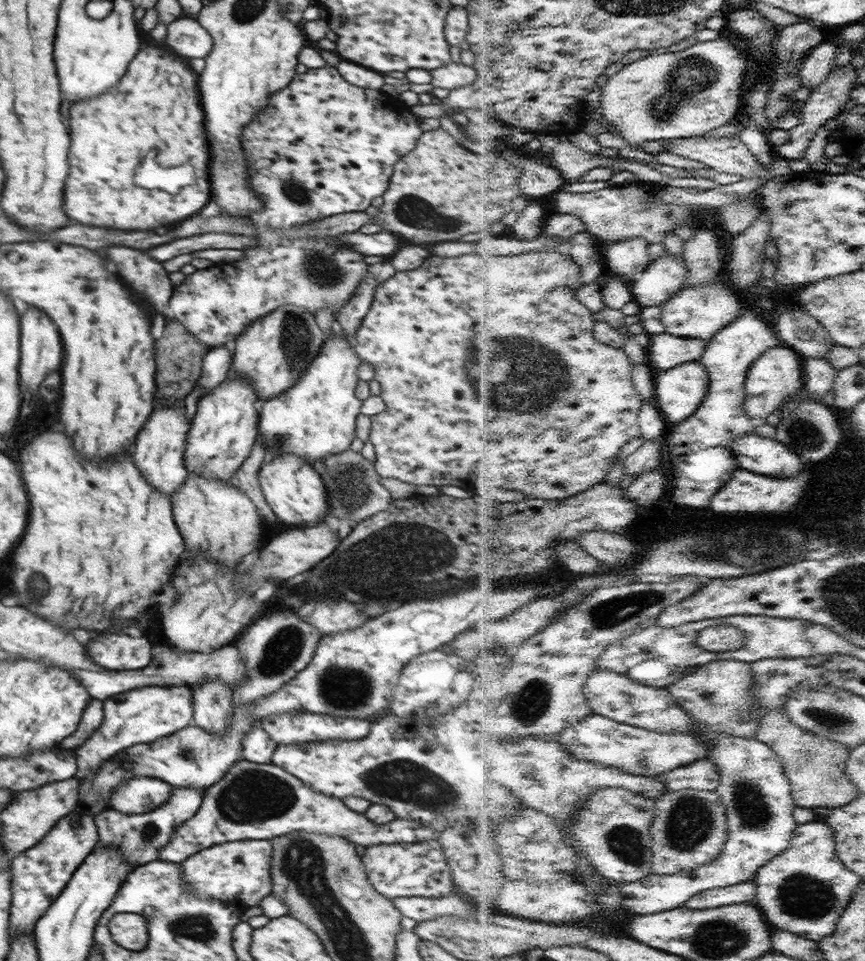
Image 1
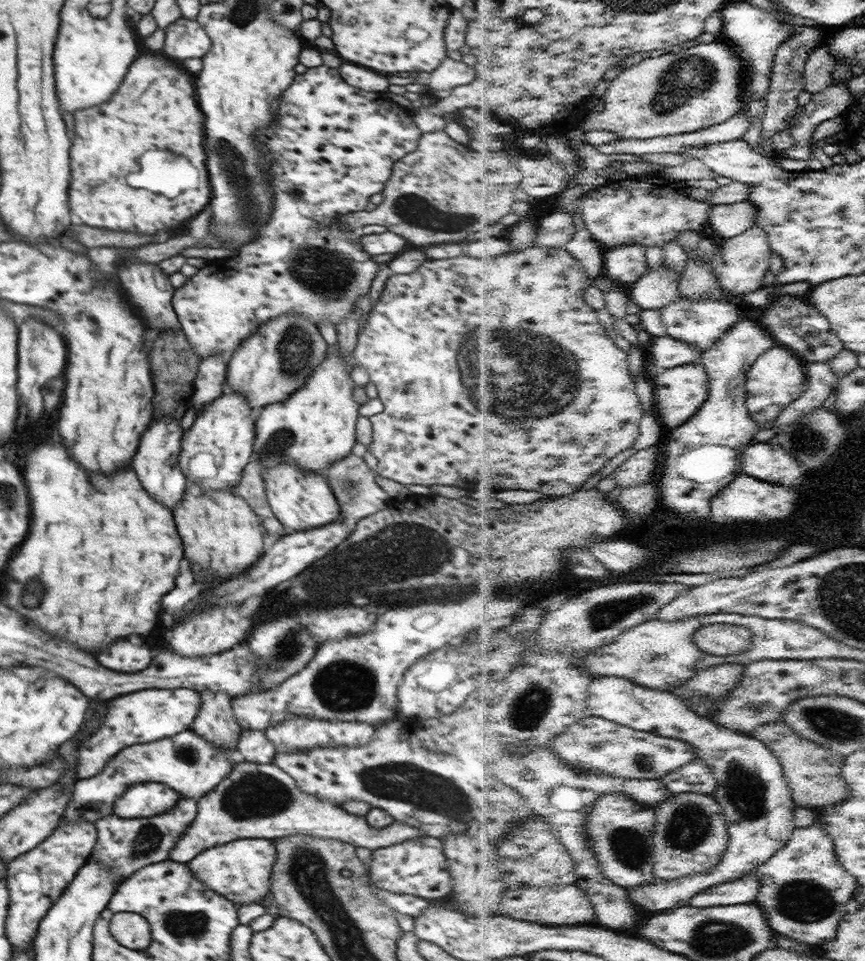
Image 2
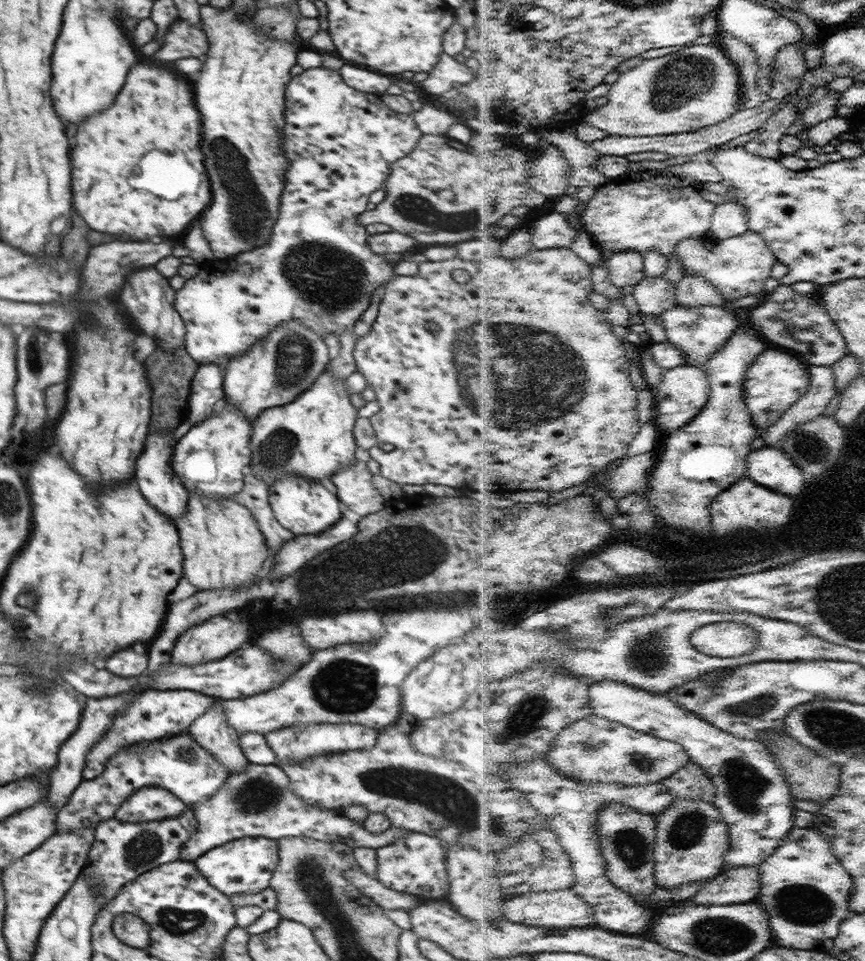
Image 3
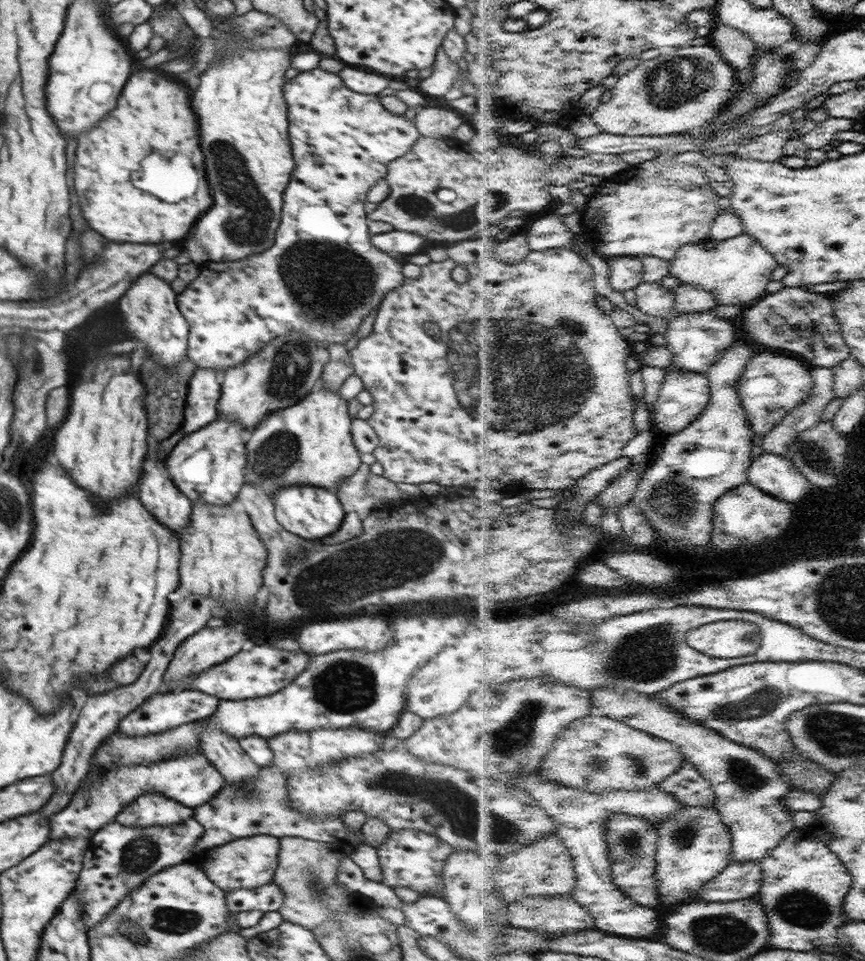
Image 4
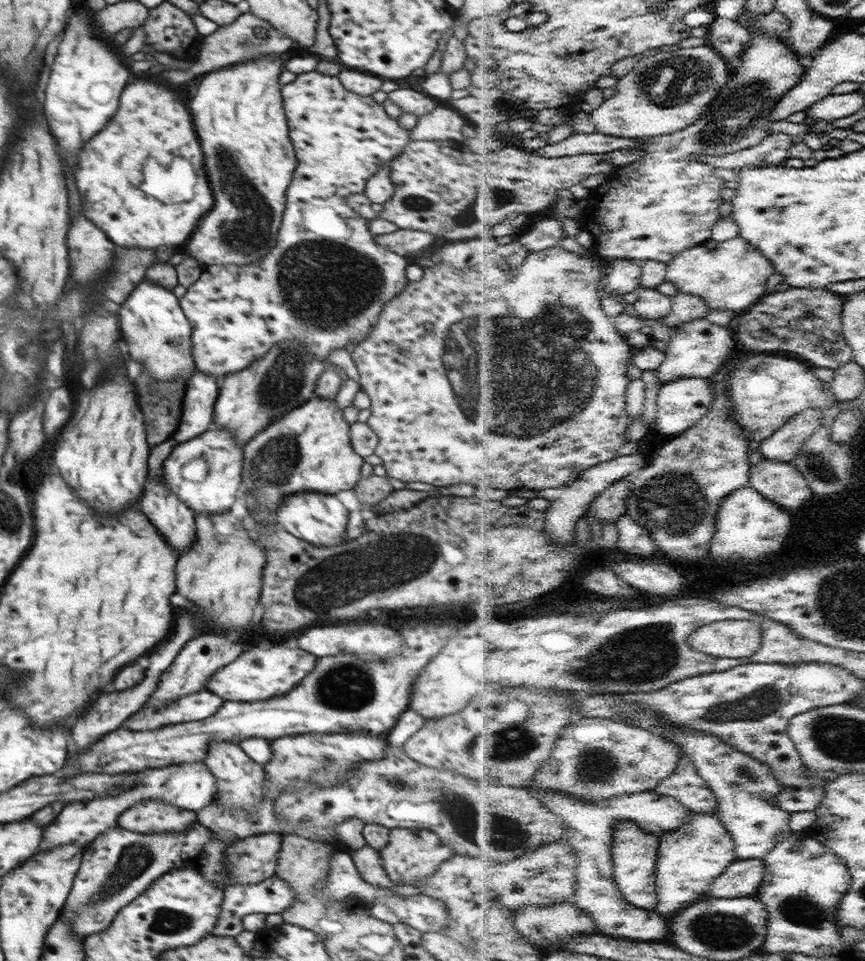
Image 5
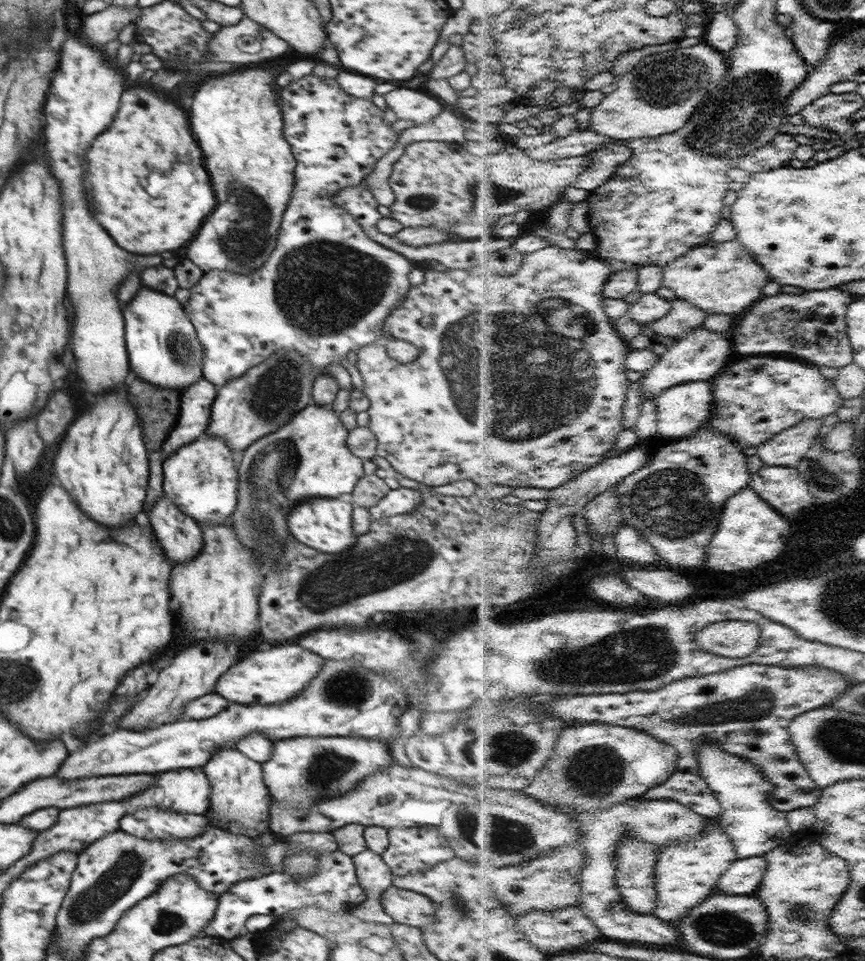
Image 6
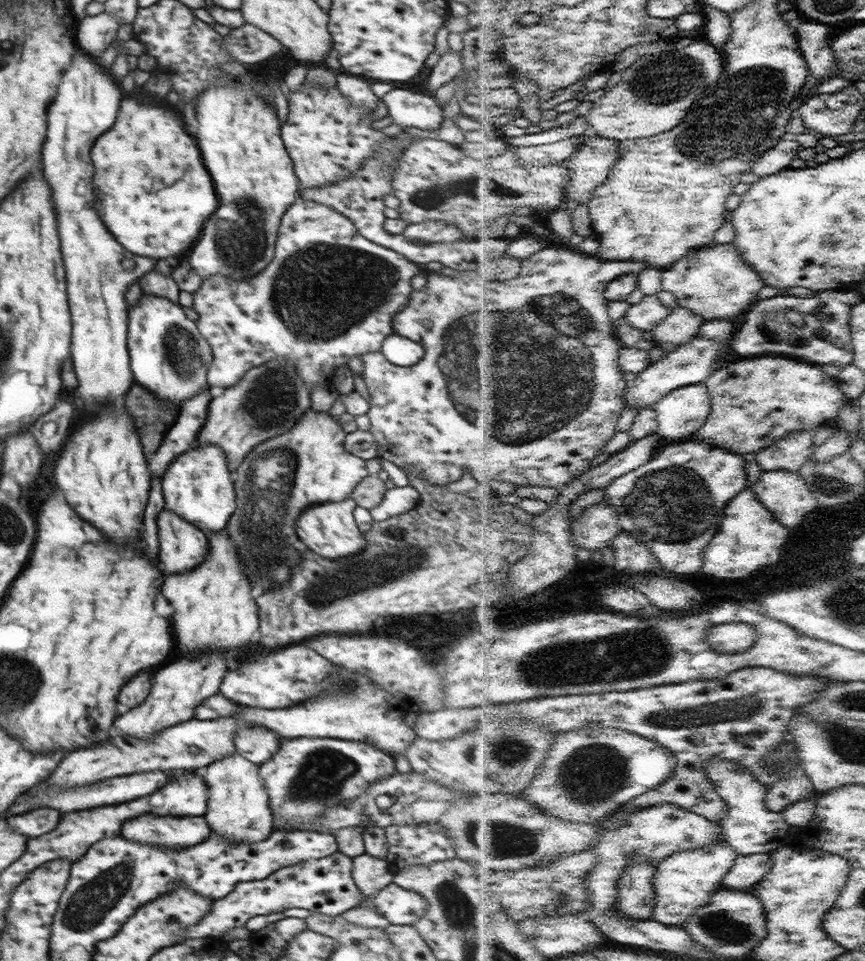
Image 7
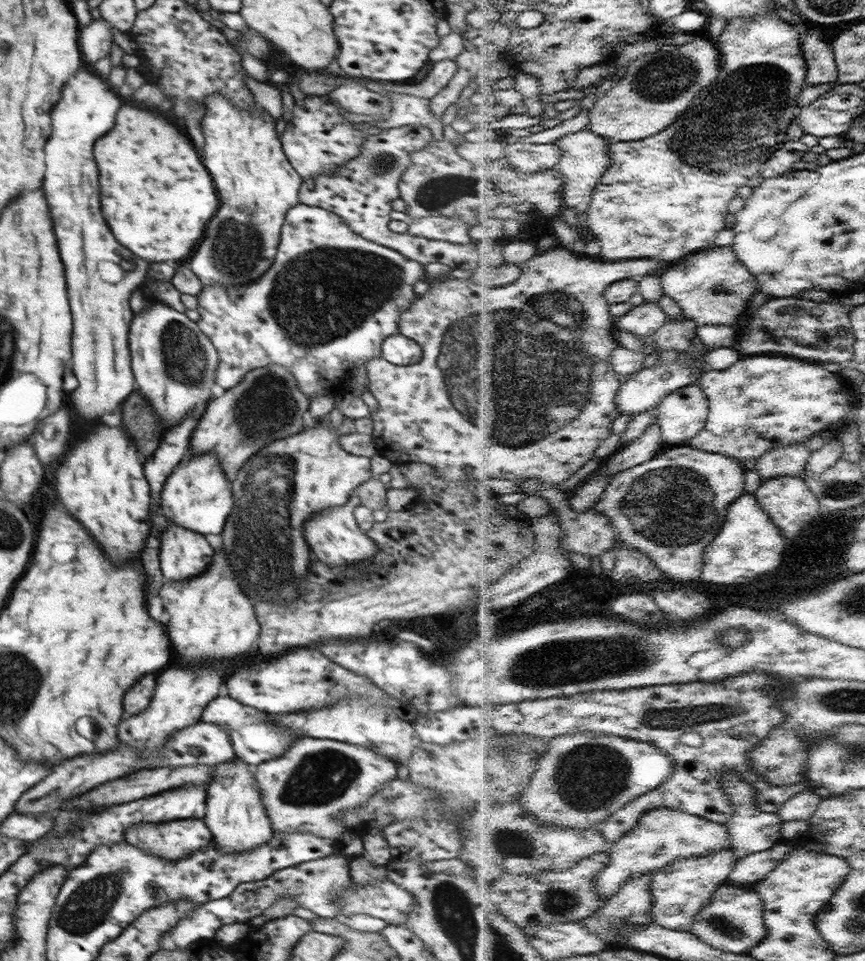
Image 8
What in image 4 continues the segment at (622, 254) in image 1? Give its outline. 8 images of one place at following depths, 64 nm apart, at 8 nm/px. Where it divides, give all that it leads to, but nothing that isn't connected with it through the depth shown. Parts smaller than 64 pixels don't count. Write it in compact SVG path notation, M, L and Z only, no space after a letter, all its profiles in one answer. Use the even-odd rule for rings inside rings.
M614 256L607 259L610 266L610 284L620 291L637 289L645 281L645 264L638 256Z

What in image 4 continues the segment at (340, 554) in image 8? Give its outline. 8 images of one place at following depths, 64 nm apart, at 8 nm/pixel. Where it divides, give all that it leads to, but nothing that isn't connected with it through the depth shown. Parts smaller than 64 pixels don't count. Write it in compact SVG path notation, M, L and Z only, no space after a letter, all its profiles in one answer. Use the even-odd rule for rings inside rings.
M293 484L292 486L283 486L277 490L271 497L274 504L275 519L288 531L300 535L303 539L323 540L326 536L333 536L341 527L345 519L345 508L338 501L337 494L325 487L310 486L308 484Z

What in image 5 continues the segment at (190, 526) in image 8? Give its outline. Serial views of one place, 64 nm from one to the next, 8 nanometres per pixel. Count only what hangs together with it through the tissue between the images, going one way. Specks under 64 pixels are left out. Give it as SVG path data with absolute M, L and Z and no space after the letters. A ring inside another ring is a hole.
M226 429L210 430L173 447L163 462L165 485L196 512L230 511L241 488L243 473L243 446L235 442L234 435Z

